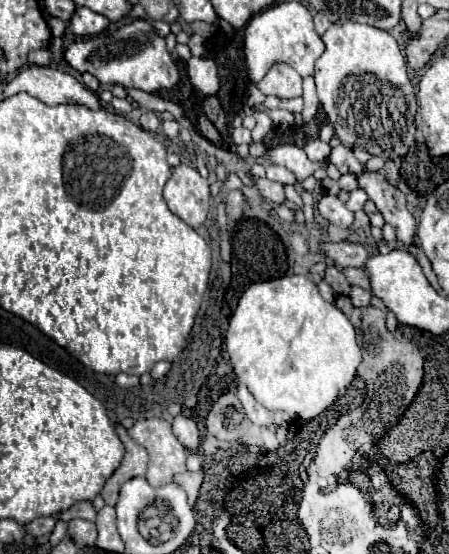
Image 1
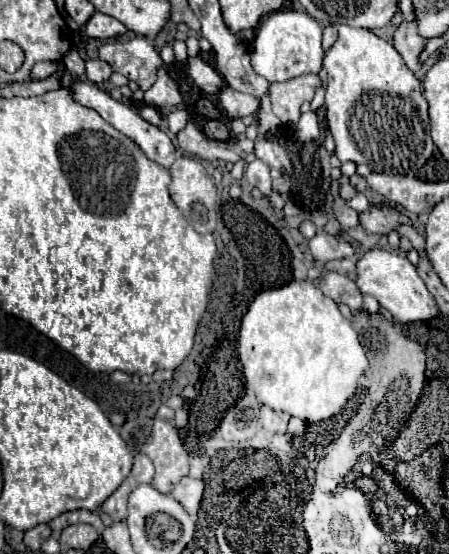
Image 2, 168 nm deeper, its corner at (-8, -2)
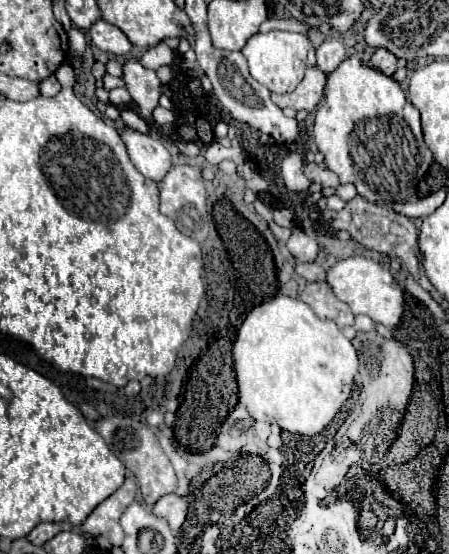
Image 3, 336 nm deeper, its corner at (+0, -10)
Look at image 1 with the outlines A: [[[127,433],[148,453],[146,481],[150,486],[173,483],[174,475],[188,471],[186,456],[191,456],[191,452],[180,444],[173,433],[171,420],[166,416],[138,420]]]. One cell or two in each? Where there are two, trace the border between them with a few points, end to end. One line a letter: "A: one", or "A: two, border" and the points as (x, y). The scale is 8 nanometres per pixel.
A: one

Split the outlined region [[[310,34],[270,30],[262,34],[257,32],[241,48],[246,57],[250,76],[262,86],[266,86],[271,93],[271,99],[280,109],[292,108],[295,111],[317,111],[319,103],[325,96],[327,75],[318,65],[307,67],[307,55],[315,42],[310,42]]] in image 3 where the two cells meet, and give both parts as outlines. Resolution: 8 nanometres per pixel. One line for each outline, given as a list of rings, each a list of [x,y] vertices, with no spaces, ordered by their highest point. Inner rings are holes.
[[[270,30],[262,34],[257,32],[241,48],[242,54],[246,57],[250,76],[257,80],[262,86],[266,86],[270,93],[288,94],[298,87],[305,76],[307,67],[307,55],[315,42],[310,42],[310,34],[299,32],[288,32],[282,30]]]
[[[318,65],[306,67],[305,76],[294,91],[288,94],[271,93],[271,99],[280,109],[289,107],[295,111],[317,111],[325,96],[326,79],[327,75]]]

